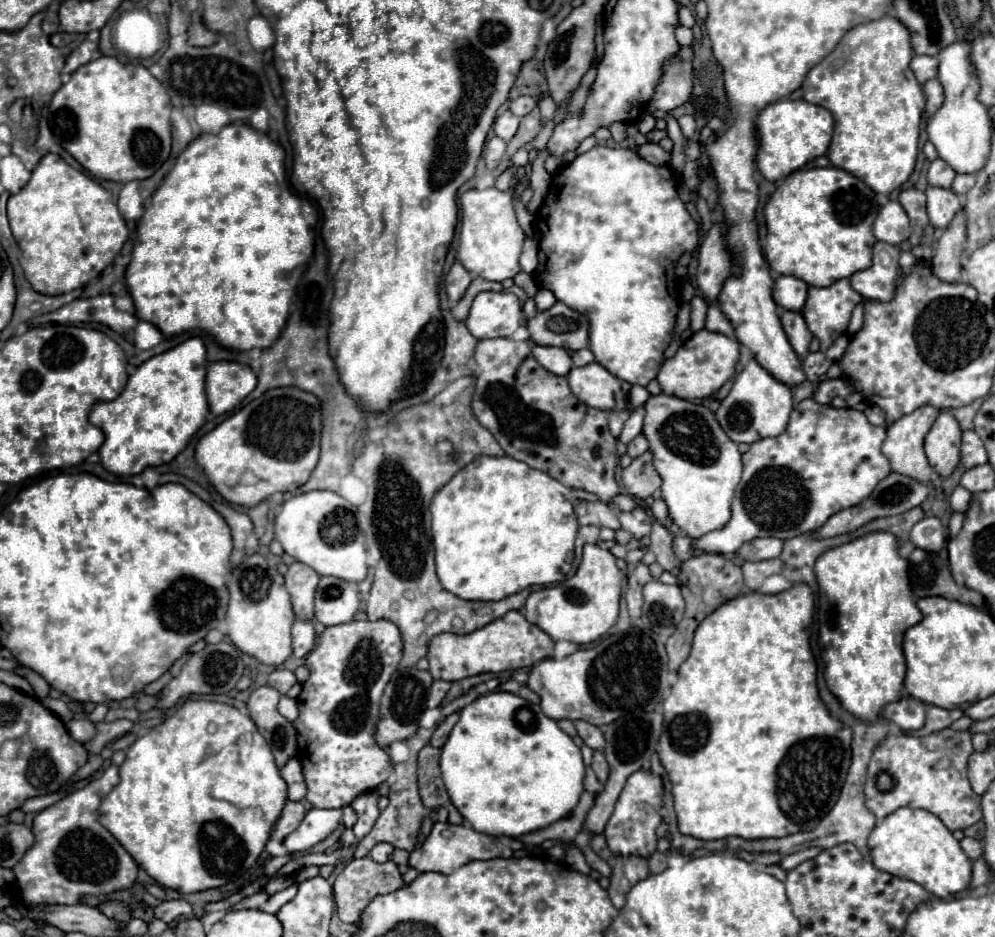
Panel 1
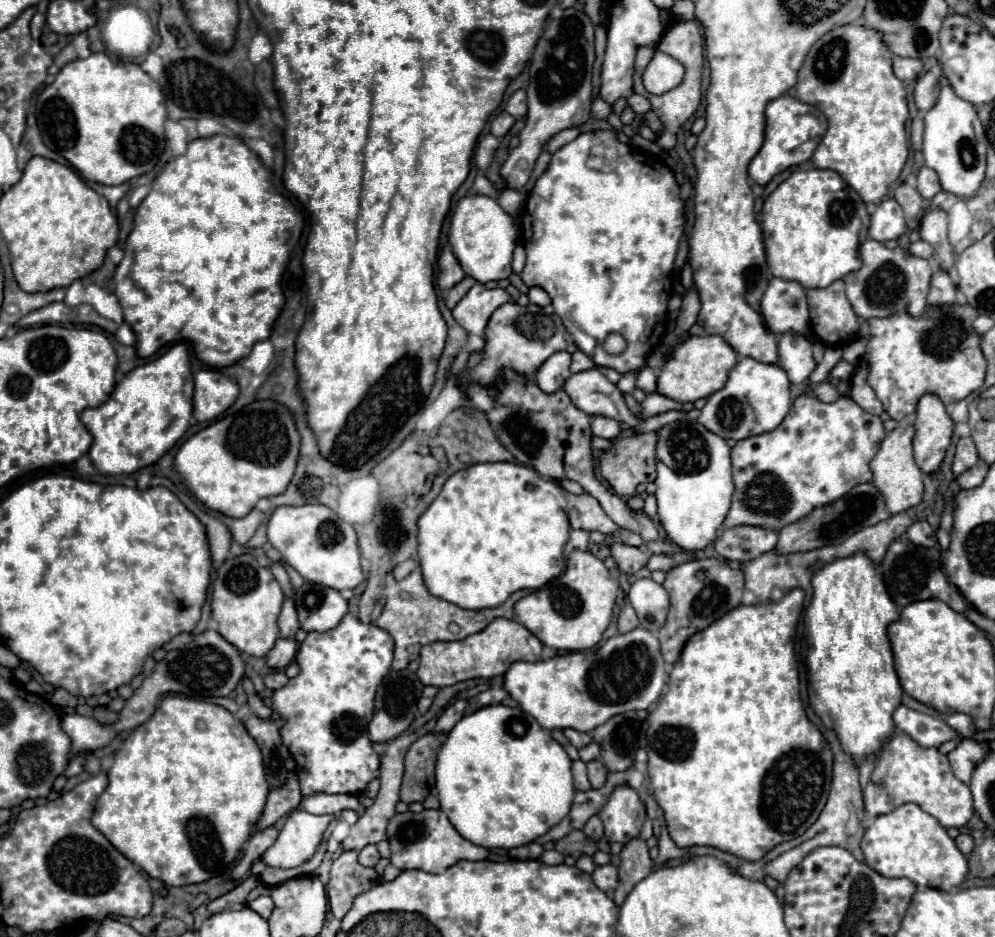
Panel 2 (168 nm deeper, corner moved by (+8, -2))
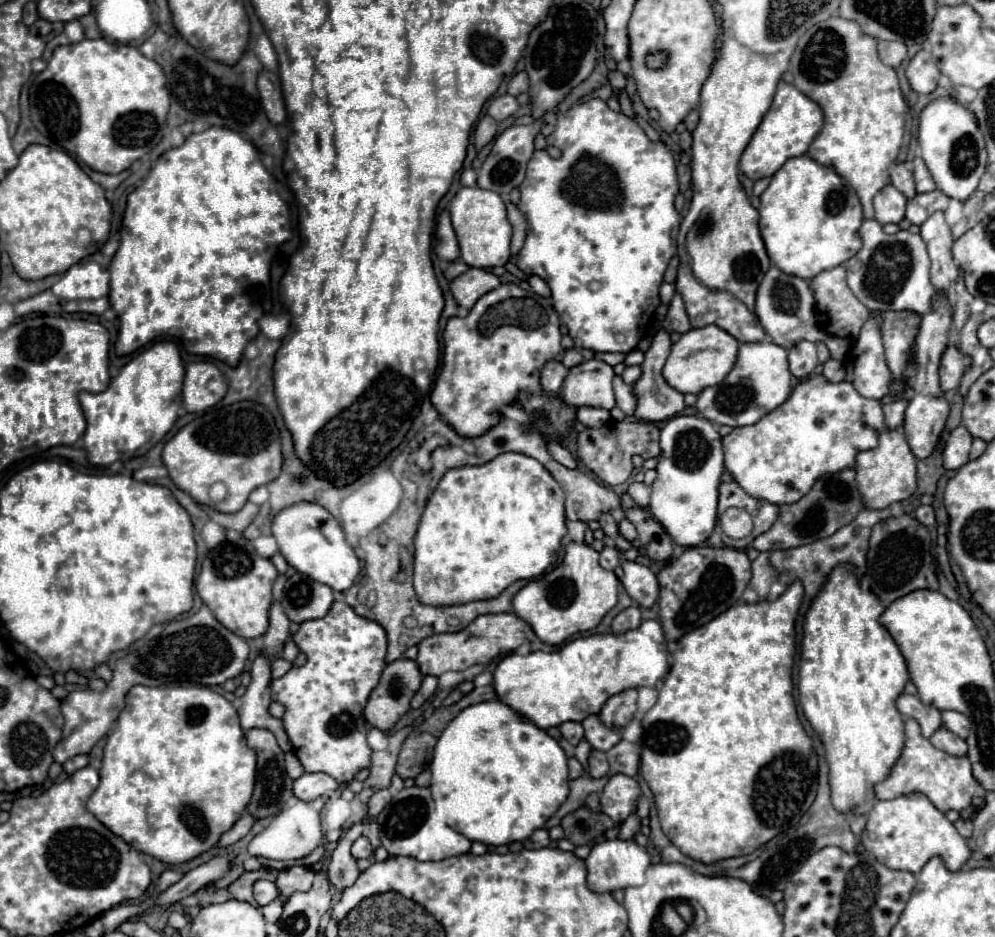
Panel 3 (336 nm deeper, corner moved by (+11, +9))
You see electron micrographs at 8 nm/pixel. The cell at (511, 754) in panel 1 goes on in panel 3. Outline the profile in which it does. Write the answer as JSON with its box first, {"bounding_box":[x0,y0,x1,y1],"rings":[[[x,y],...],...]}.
{"bounding_box":[429,701,569,847],"rings":[[[483,701],[463,709],[441,733],[431,773],[434,809],[429,821],[449,823],[467,839],[495,847],[527,839],[569,795],[565,751],[503,701]]]}

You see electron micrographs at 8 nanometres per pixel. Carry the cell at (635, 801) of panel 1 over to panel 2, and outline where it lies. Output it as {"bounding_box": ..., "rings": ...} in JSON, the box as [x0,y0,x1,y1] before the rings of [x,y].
{"bounding_box":[600,786,646,844],"rings":[[[618,786],[600,810],[600,818],[604,824],[604,838],[608,842],[626,844],[640,836],[646,810],[634,788]]]}

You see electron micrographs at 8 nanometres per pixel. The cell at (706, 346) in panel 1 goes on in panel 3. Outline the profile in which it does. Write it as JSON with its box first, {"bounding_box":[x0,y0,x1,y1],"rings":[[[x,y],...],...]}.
{"bounding_box":[663,325,739,393],"rings":[[[707,325],[701,329],[691,329],[681,335],[677,343],[671,347],[671,355],[663,367],[665,381],[681,391],[681,393],[701,393],[705,387],[719,385],[725,375],[731,371],[737,359],[739,343],[727,331],[719,329],[717,325]]]}

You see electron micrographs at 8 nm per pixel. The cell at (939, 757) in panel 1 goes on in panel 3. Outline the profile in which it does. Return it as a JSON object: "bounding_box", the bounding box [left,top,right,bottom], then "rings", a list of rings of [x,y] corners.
{"bounding_box":[875,719,979,813],"rings":[[[915,719],[905,721],[905,747],[897,763],[893,765],[891,773],[885,781],[875,785],[875,797],[877,799],[895,799],[899,795],[909,793],[923,793],[929,797],[929,801],[943,813],[955,809],[963,811],[971,805],[971,799],[977,795],[979,785],[971,775],[971,763],[967,757],[951,757],[945,751],[933,747],[929,739],[921,735],[919,723]]]}

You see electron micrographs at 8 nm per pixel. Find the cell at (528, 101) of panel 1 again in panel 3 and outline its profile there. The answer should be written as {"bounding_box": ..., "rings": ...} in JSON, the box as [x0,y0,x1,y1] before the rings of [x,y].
{"bounding_box":[507,71,529,97],"rings":[[[521,71],[521,73],[517,73],[517,75],[509,81],[509,85],[507,85],[507,93],[509,93],[509,95],[513,95],[513,97],[517,97],[517,95],[525,93],[525,91],[527,91],[527,87],[529,87],[527,73],[525,73],[525,71]]]}

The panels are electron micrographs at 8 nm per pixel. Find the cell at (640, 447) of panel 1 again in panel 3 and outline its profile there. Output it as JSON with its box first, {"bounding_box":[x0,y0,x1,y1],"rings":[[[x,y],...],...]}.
{"bounding_box":[563,359,615,409],"rings":[[[601,359],[583,361],[577,367],[571,367],[565,381],[563,381],[563,399],[565,403],[573,407],[603,407],[613,409],[615,407],[615,395],[613,395],[613,381],[615,373],[613,367],[609,367]]]}

